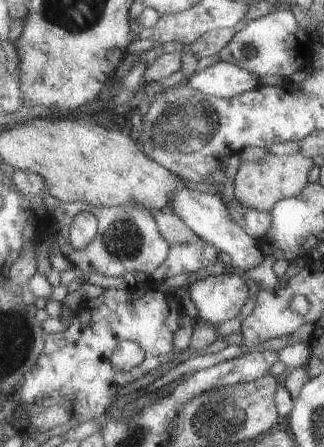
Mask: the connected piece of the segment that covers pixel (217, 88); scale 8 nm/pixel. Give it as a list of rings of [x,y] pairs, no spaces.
[[[223,60],[203,70],[197,69],[184,82],[196,91],[221,99],[237,97],[260,86],[254,73]]]

